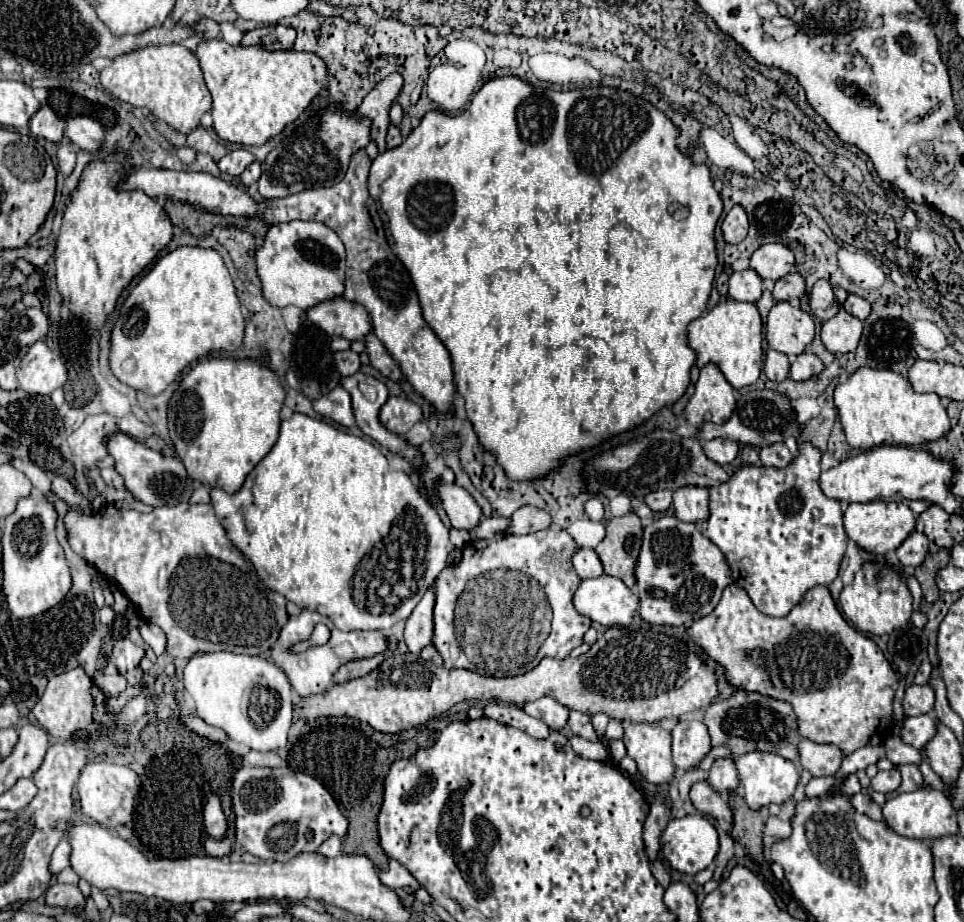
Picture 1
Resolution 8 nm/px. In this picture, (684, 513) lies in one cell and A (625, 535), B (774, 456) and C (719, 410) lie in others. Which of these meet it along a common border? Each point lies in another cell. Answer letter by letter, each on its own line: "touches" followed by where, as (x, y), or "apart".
A: apart
B: apart
C: apart

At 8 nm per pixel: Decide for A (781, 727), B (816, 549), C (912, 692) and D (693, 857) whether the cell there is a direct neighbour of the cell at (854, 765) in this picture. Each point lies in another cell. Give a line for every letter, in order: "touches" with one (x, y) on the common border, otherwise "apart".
A: apart
B: apart
C: apart
D: apart

